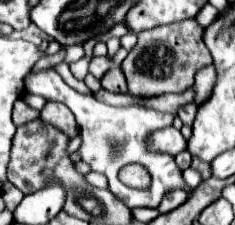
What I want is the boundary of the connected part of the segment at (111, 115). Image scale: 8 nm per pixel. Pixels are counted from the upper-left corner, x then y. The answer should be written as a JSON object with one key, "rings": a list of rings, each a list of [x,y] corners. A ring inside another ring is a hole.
{"rings":[[[51,68],[45,72],[31,72],[25,78],[25,88],[29,94],[37,94],[43,96],[47,102],[61,102],[65,104],[79,126],[79,136],[81,136],[81,146],[79,146],[79,156],[83,162],[87,162],[91,166],[93,172],[101,172],[107,176],[109,180],[109,190],[129,208],[137,208],[137,206],[147,206],[147,208],[157,208],[163,194],[175,188],[183,188],[183,178],[181,178],[181,170],[177,168],[173,156],[169,154],[153,154],[145,148],[145,138],[149,132],[157,130],[157,128],[165,128],[173,124],[175,114],[169,112],[159,112],[155,108],[149,108],[145,104],[131,104],[131,106],[109,106],[99,102],[93,94],[79,94],[77,90],[69,88],[57,72],[53,72]],[[127,164],[141,164],[149,170],[151,174],[151,186],[145,190],[137,190],[137,188],[129,188],[123,186],[123,182],[119,180],[119,170]]]}

